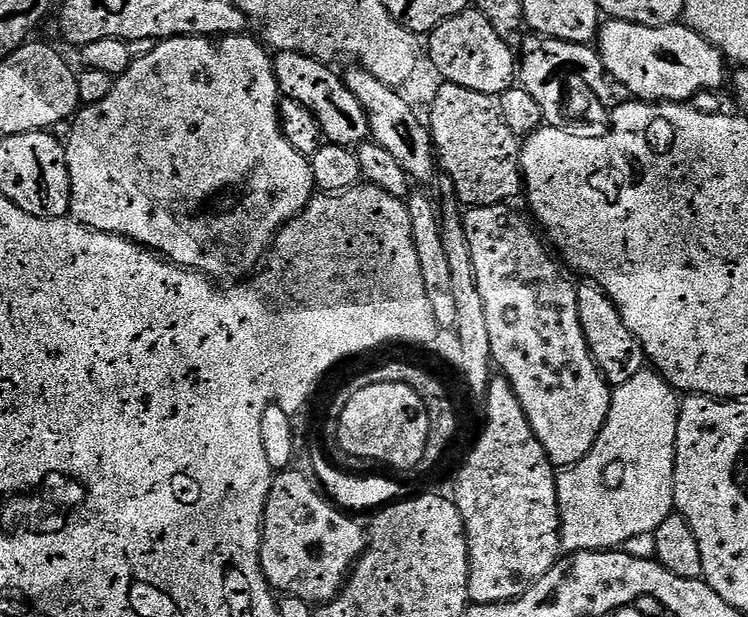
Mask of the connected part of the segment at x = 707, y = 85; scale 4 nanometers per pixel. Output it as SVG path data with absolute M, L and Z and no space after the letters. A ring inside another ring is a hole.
M605 19L598 33L598 51L605 73L613 81L616 79L625 84L627 95L637 100L682 104L695 101L699 92L712 92L726 84L724 53L684 22L655 28L625 20Z

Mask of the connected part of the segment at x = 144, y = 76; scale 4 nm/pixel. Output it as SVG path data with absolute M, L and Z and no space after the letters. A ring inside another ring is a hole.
M233 34L231 36L220 36L219 38L209 38L206 36L175 36L172 40L162 40L155 45L150 54L135 57L132 65L124 71L123 76L119 77L113 83L110 94L102 102L97 104L89 104L81 107L75 113L74 121L76 125L72 128L72 133L66 136L66 162L70 170L70 190L72 191L72 207L70 209L71 219L78 224L84 224L88 228L92 228L96 232L113 232L116 236L125 236L126 239L132 240L136 244L141 244L143 248L147 248L161 256L172 264L179 264L181 268L190 268L194 272L203 272L205 276L216 282L228 282L233 278L244 278L249 274L257 271L256 263L265 259L266 253L273 247L274 237L284 225L288 224L293 217L300 215L305 206L310 203L314 193L317 191L314 182L314 174L312 173L312 161L307 156L298 154L298 150L294 150L294 146L290 146L290 142L286 142L286 138L280 129L280 101L282 99L279 82L276 81L276 74L273 68L273 57L270 55L269 49L265 47L259 39L256 40L249 34Z

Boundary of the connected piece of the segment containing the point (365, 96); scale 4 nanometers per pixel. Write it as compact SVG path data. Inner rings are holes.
M359 66L349 67L349 72L343 73L345 85L351 94L362 104L368 119L368 131L371 139L382 150L388 151L396 159L398 166L406 170L409 181L430 185L438 176L438 157L432 143L432 133L429 125L419 120L417 109L411 108L402 102L397 89L386 86L364 68Z

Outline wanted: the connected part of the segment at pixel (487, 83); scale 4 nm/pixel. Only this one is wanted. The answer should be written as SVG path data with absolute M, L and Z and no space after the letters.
M469 6L456 16L442 21L437 28L432 29L427 40L427 59L441 81L499 97L501 92L513 87L517 79L518 60L515 55L512 57L508 49L509 41L497 34L492 23L475 7Z

